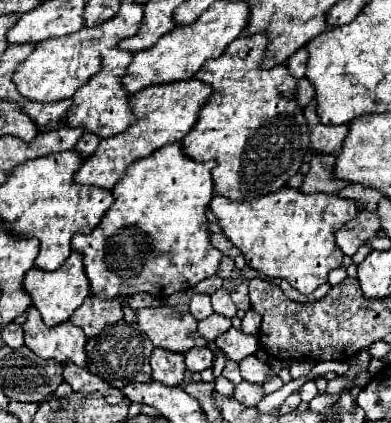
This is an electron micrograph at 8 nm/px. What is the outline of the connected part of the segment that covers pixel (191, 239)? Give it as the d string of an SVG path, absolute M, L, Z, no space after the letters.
M180 141L168 143L128 167L124 179L120 179L120 183L116 183L112 189L116 201L104 213L98 227L90 235L72 237L72 249L84 255L84 271L90 279L92 295L98 299L128 297L136 293L166 297L176 291L192 289L202 279L214 277L218 273L222 253L210 243L212 233L206 219L206 207L214 197L214 167L216 161L194 161L188 157Z

